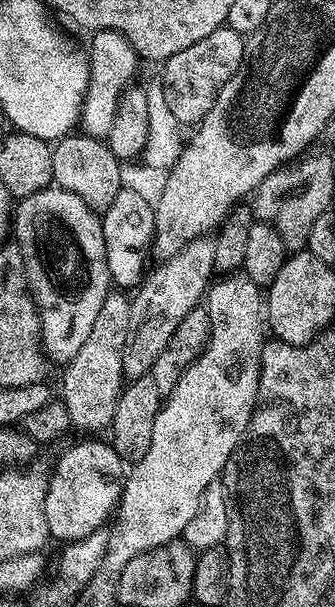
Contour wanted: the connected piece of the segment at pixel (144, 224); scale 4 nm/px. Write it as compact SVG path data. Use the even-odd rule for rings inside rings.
M123 188L119 196L115 196L115 204L111 204L111 208L103 211L101 227L107 248L107 268L114 287L136 288L141 285L147 273L155 232L153 207L154 203L150 199L148 202L139 191Z

